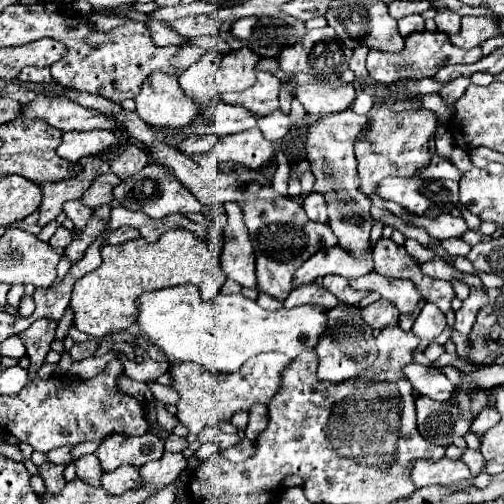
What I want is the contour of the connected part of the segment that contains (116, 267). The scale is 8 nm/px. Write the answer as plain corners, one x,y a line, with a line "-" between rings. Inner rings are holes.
172,229
156,243
134,239
120,245
104,245
100,249
102,265
76,281
72,291
74,325
88,335
106,335
134,325
134,299
142,291
154,291
174,285
192,283
200,289
203,300
210,301
220,292
226,275
220,267
220,251
210,251
208,245
196,239
186,229

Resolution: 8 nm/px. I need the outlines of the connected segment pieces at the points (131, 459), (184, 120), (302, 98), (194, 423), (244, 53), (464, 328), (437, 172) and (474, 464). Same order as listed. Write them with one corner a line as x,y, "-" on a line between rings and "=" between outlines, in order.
152,433
142,437
126,437
126,435
110,435
96,449
96,457
102,463
106,473
118,469
128,463
134,467
142,467
148,461
160,459
164,453
164,441
=
166,73
148,75
134,101
136,113
158,129
190,125
200,111
200,103
188,99
178,87
178,79
=
306,83
306,85
296,87
294,97
304,105
306,113
316,115
316,117
324,117
328,113
346,111
354,101
356,91
352,87
352,83
344,83
336,89
332,89
328,85
=
262,353
242,365
242,369
228,375
212,375
202,369
194,371
194,367
198,367
196,363
174,363
170,367
170,387
180,395
176,403
176,417
190,433
198,435
208,425
216,425
218,421
230,421
236,411
248,411
256,403
268,405
270,399
280,391
282,373
286,371
288,363
290,361
284,355
=
248,47
224,55
216,71
216,81
214,81
216,93
232,93
232,91
248,89
256,79
254,73
256,59
258,55
=
484,287
480,289
470,289
470,297
462,303
462,307
456,311
456,323
454,323
454,331
458,333
470,333
476,313
480,311
482,303
486,303
486,291
=
436,151
432,153
430,165
418,171
418,177
422,177
422,179
452,179
452,181
458,181
458,175
460,175
460,171
446,157
442,157
=
466,449
466,451
462,453
460,459
462,459
462,463
468,465
468,469
470,469
472,473
478,473
478,471
482,469
482,453
480,453
480,451

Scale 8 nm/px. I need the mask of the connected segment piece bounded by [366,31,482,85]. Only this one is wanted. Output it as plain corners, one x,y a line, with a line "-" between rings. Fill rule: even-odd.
416,31
410,33
406,37
406,45
402,51
398,53
386,53
386,51
378,51
378,49
370,49
368,59
366,59
366,69
368,75
372,79
376,79
376,83
392,83
394,79
422,79
422,77
432,77
438,73
438,69
442,65
468,65
468,63
476,63
482,59
482,49
474,47
474,49
460,49
454,47
446,35
442,35
440,31

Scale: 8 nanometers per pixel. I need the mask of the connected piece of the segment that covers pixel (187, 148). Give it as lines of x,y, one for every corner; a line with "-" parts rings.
190,135
178,143
178,151
186,153
186,155
206,153
206,151
210,151
212,143
214,143
214,137
210,137
210,135

